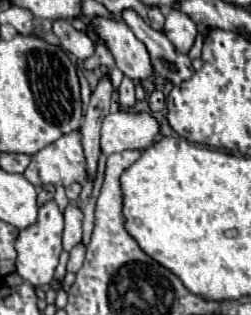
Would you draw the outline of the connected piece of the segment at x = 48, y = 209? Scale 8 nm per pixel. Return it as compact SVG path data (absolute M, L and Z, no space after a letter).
M50 200L40 206L36 226L20 230L18 240L16 240L16 252L18 252L16 272L22 276L22 280L30 282L32 286L44 286L52 282L54 270L58 266L58 256L62 252L62 228L64 228L64 218L56 202Z

